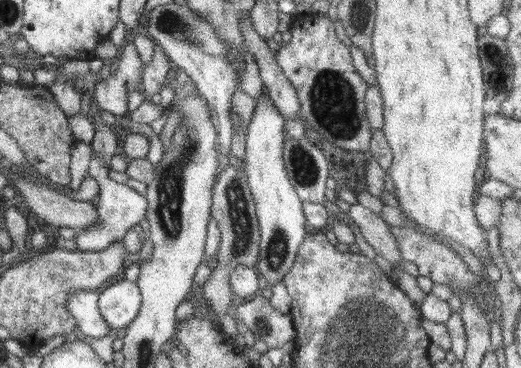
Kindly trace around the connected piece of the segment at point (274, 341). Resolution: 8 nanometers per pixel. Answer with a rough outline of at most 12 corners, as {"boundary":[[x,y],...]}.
{"boundary":[[260,294],[233,308],[270,348],[295,339],[290,314]]}

